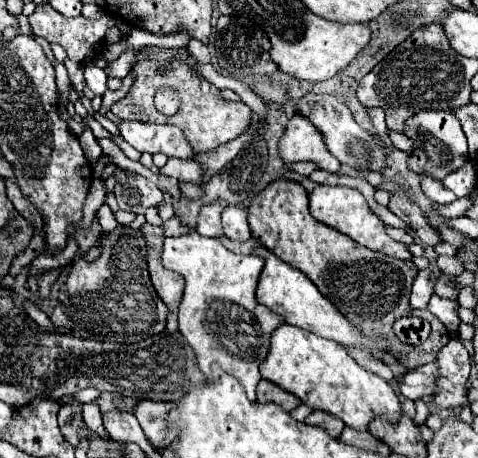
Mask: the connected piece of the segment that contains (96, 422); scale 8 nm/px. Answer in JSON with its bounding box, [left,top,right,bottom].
[83,401,108,439]

